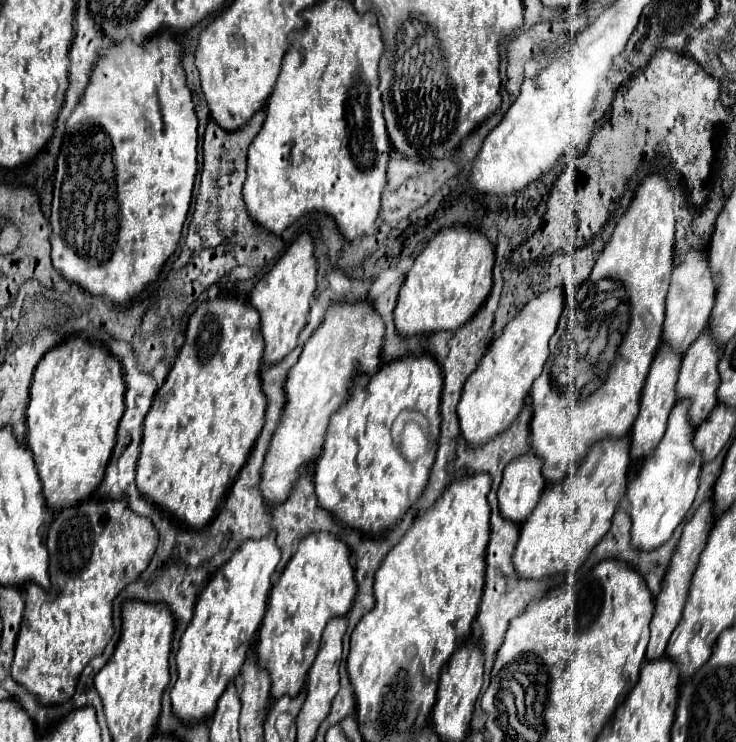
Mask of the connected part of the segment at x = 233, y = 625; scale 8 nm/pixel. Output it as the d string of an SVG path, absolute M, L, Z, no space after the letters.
M274 533L262 539L250 539L230 561L216 571L202 589L192 621L182 635L176 655L178 679L172 687L172 713L182 723L200 723L212 715L226 685L240 673L248 651L254 645L258 627L266 613L272 589L272 575L280 561Z

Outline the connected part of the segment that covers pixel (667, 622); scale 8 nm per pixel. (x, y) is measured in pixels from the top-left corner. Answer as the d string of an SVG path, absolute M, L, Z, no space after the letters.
M706 499L698 507L694 517L686 523L686 527L682 531L682 537L678 541L678 547L676 547L676 551L674 551L674 555L670 559L670 565L666 569L666 575L662 579L662 591L656 597L656 611L654 611L654 617L652 617L652 623L650 623L650 643L648 643L648 651L646 651L646 661L660 659L660 657L666 655L668 639L670 639L676 623L680 621L680 615L682 615L682 609L684 609L684 599L688 595L688 583L692 583L692 571L696 571L698 557L706 547L706 541L708 541L708 535L712 531L712 525L714 525L712 501Z

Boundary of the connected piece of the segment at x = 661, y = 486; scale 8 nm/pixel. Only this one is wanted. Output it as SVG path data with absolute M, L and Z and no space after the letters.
M688 401L676 403L660 445L650 457L644 459L634 479L630 479L628 497L632 503L632 547L638 551L654 551L656 547L664 545L674 533L674 529L684 521L696 499L702 459L692 445L694 429L688 419L688 405Z

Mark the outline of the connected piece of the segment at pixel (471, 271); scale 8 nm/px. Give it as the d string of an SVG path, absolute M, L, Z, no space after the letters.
M462 225L438 231L416 257L400 289L394 311L398 335L408 339L422 333L452 331L462 327L484 305L492 289L492 267L494 245L482 233Z

